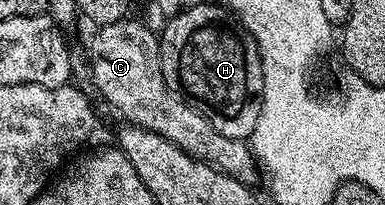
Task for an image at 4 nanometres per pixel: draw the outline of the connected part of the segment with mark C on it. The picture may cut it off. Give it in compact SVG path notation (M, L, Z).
M135 17L123 18L121 22L115 22L109 26L99 27L95 31L92 43L87 43L88 63L92 65L91 85L124 117L125 123L141 126L150 132L158 132L170 144L182 148L190 156L194 156L200 162L205 162L216 170L230 175L231 178L247 179L247 174L254 170L254 159L252 157L251 145L243 138L231 138L222 136L206 116L202 116L192 107L192 103L185 100L173 87L169 86L166 76L162 72L160 63L160 40L157 31L135 22Z

